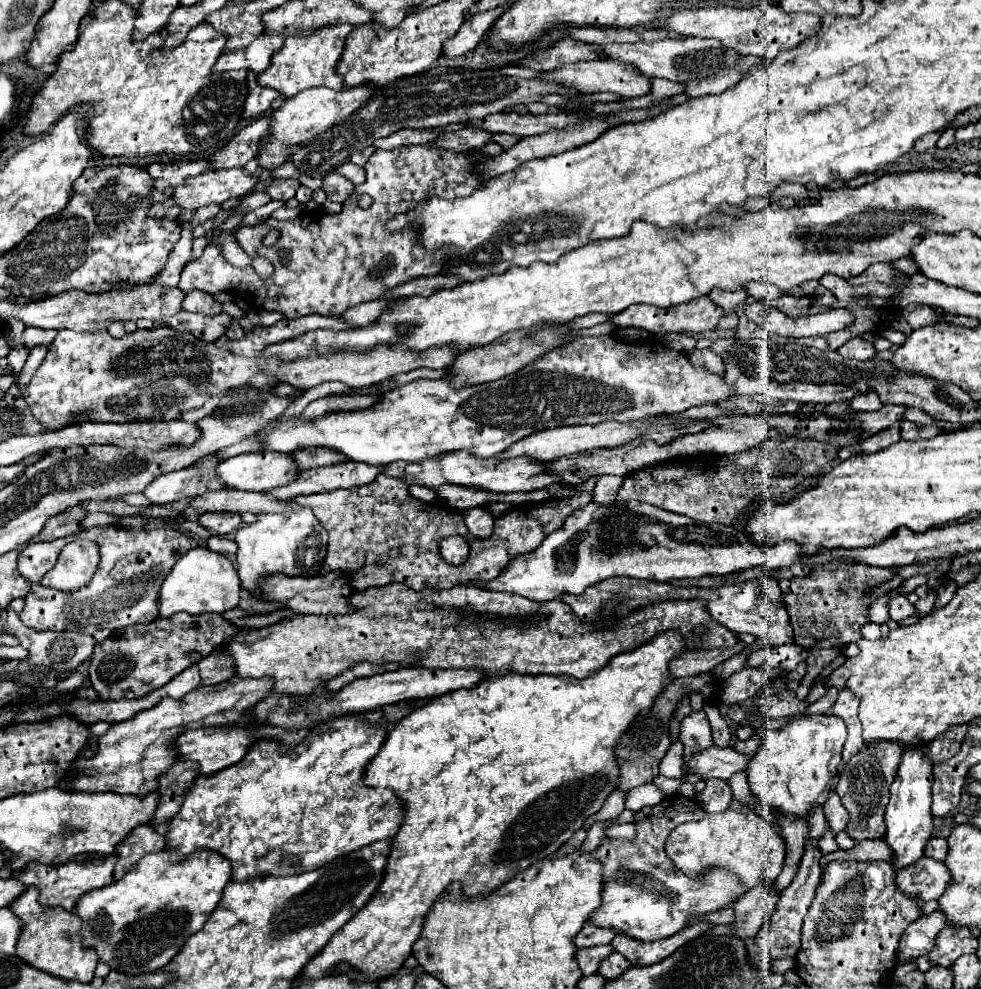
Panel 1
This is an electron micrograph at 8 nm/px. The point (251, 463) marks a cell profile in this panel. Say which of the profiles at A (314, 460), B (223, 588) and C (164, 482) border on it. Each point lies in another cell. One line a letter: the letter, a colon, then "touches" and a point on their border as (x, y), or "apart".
A: touches (296, 462)
B: apart
C: touches (219, 476)

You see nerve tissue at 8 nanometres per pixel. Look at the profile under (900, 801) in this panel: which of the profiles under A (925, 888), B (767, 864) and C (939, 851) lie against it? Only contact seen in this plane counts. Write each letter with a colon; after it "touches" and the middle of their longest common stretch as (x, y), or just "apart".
A: touches (911, 864)
B: apart
C: touches (925, 846)

